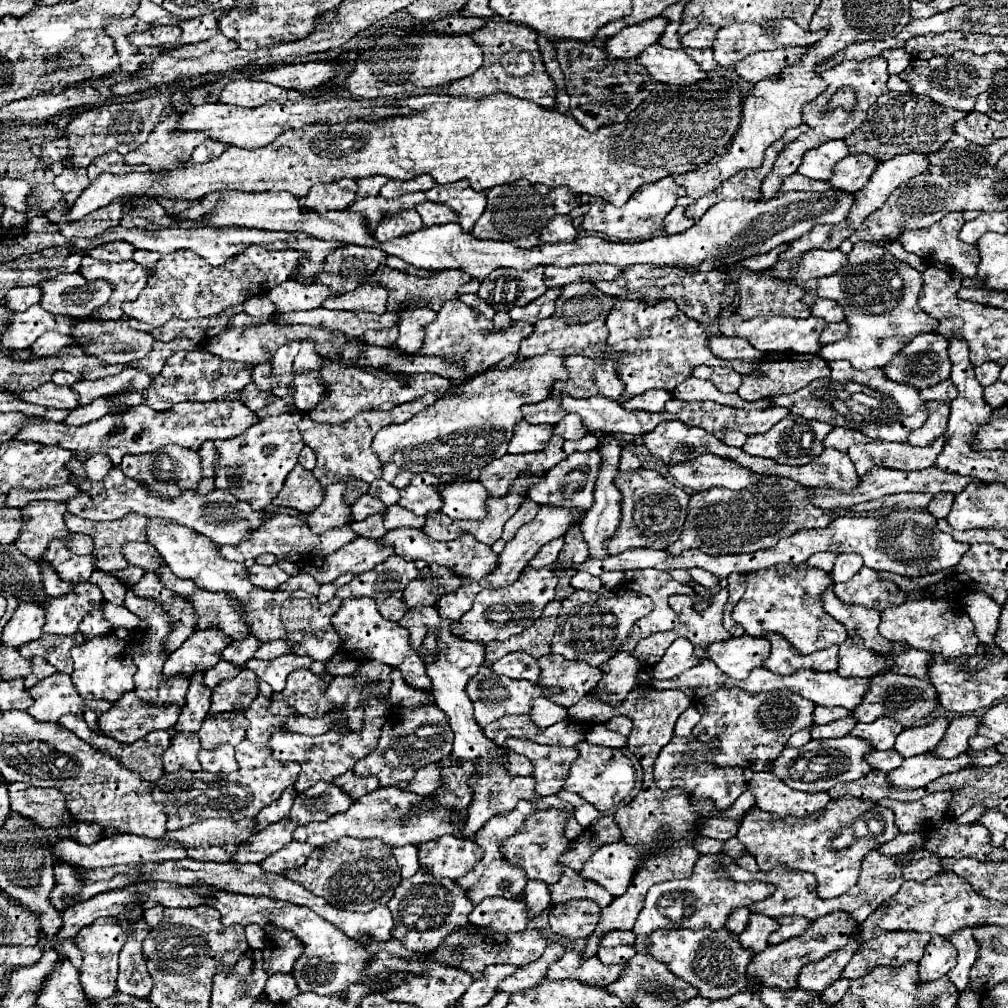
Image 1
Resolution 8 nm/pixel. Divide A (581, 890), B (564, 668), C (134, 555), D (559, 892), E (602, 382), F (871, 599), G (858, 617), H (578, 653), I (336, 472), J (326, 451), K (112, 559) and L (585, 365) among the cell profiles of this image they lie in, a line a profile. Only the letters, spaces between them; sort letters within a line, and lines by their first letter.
A D
B
C
E L
F
G
H
I J
K

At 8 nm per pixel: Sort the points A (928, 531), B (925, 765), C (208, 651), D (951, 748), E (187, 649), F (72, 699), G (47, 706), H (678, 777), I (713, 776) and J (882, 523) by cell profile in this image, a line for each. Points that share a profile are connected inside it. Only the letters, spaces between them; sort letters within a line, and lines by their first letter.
A J
B
C E
D
F G
H I

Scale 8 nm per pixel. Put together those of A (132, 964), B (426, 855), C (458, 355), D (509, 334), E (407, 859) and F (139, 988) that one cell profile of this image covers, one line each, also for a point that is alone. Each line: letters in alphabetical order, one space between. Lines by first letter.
A F
B
C D
E

